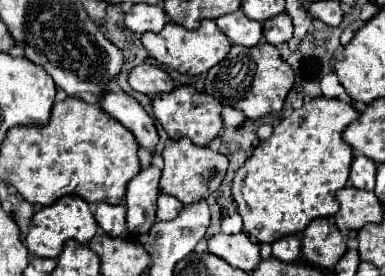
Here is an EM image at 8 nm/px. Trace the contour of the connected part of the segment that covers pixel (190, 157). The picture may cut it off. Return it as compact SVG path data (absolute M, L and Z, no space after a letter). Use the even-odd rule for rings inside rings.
M187 138L171 142L163 150L163 160L165 160L163 176L161 176L163 194L159 196L159 210L157 210L157 218L163 222L177 218L179 212L183 210L183 204L195 204L199 200L205 200L207 196L211 196L221 186L223 176L227 172L227 158L223 154L213 152L211 148L199 148L199 146L191 144ZM165 194L169 194L169 196L165 196Z

